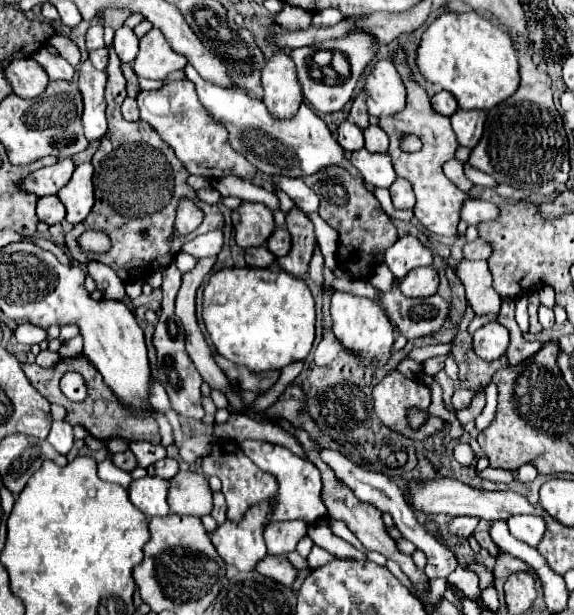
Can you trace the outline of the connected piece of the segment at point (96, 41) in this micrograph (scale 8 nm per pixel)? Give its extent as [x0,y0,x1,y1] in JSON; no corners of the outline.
[87,24,103,48]

